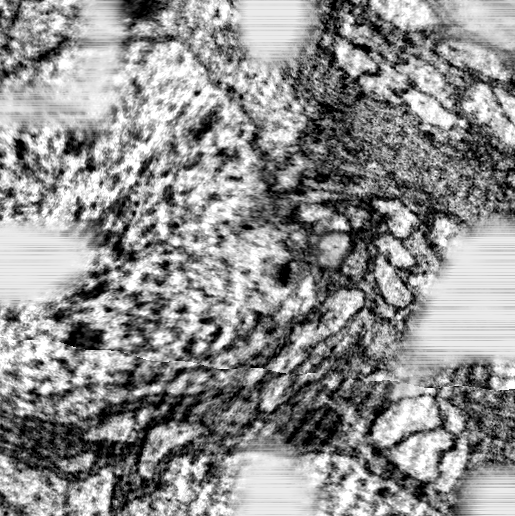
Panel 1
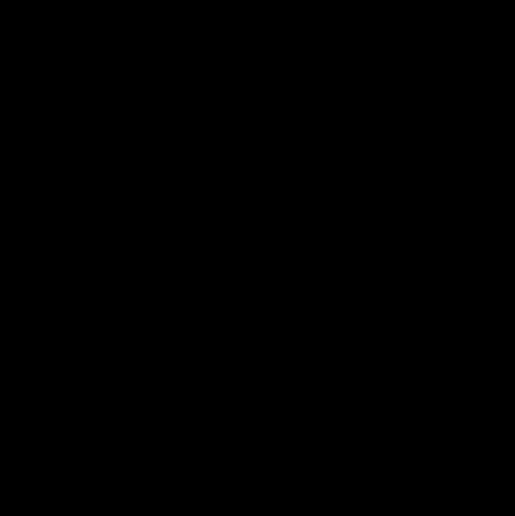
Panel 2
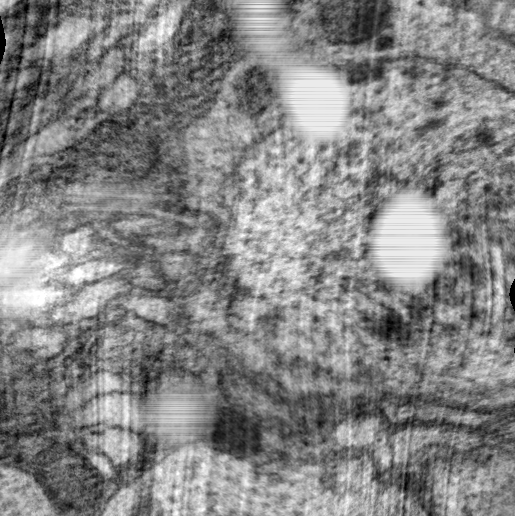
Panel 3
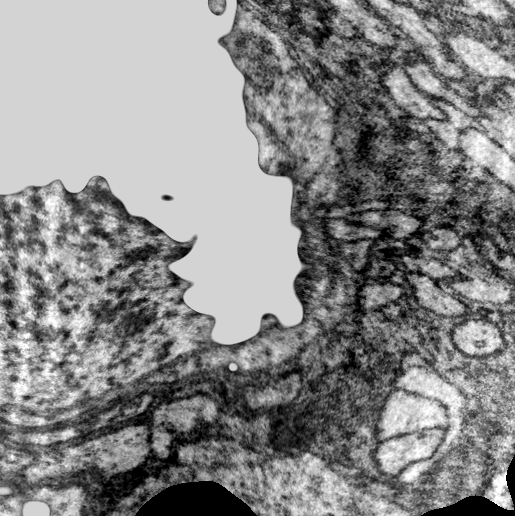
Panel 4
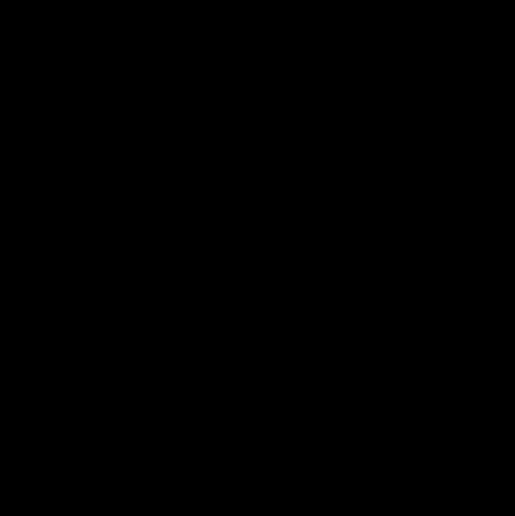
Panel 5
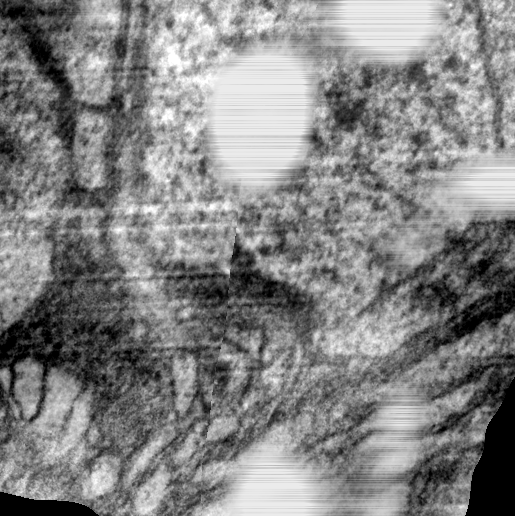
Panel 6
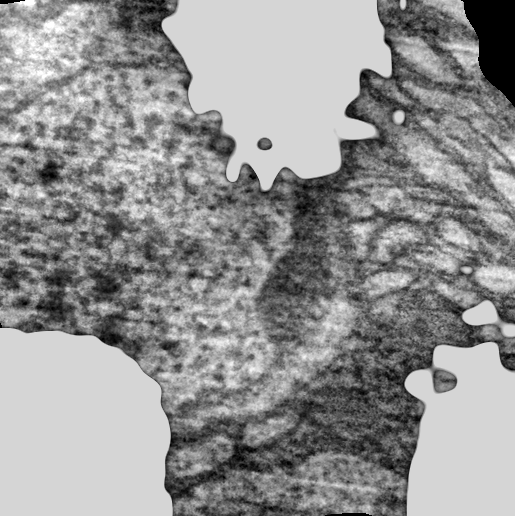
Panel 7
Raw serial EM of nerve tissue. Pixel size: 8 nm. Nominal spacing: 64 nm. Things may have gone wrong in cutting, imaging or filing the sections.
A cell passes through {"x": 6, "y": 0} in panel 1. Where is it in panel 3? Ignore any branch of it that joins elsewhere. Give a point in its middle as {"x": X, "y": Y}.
{"x": 494, "y": 21}

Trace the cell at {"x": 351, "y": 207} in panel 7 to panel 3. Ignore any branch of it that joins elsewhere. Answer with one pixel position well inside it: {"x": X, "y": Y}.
{"x": 187, "y": 242}

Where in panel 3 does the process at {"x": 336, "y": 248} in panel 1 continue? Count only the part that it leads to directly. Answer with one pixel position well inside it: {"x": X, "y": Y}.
{"x": 175, "y": 265}

